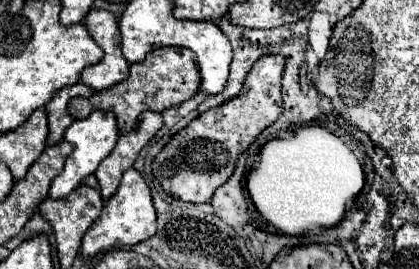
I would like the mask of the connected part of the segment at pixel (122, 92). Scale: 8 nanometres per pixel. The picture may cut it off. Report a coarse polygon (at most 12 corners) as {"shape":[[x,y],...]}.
{"shape":[[163,47],[129,77],[69,101],[75,119],[113,111],[121,133],[199,91],[187,49]]}

